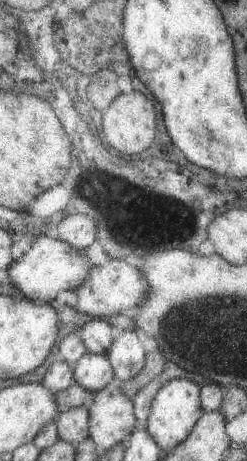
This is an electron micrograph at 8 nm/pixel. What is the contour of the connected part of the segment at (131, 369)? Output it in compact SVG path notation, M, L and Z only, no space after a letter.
M124 330L111 342L105 358L111 365L112 373L120 381L133 378L143 366L144 356L136 330Z

